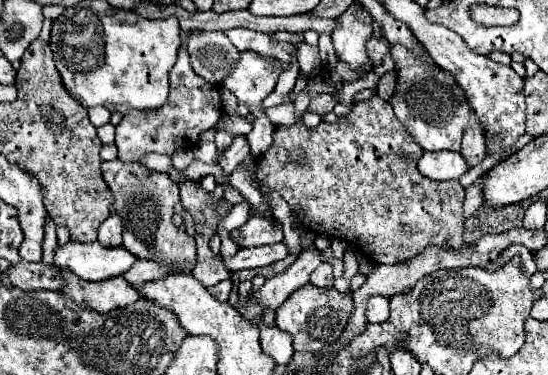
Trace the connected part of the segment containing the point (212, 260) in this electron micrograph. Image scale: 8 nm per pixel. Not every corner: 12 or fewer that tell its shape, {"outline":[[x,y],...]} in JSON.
{"outline":[[210,234],[197,235],[193,277],[213,287],[229,271],[209,249]]}

